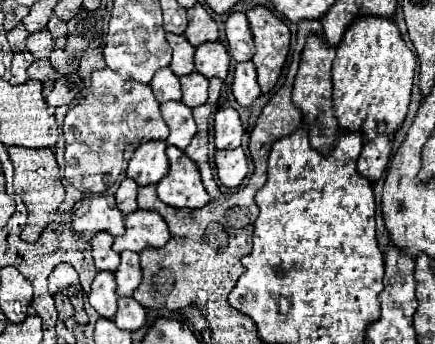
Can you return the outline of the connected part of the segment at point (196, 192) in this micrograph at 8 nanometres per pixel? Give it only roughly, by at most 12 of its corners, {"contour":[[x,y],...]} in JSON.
{"contour":[[167,147],[169,173],[157,183],[171,207],[209,203],[199,167],[181,149]]}

